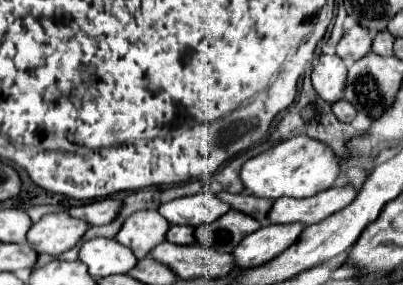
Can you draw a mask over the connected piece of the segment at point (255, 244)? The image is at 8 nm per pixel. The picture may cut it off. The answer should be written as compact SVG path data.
M303 223L263 225L255 233L247 235L233 251L237 267L251 269L251 267L261 267L269 263L271 259L275 259L279 253L283 253L287 247L291 247L299 239L303 227L305 227Z

